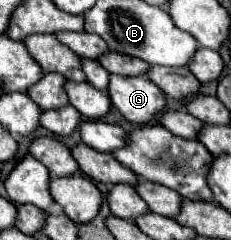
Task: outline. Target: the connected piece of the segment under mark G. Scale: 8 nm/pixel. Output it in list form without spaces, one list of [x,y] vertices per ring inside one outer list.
[[[112,75],[108,97],[128,121],[138,125],[152,123],[166,109],[166,95],[148,77]]]

